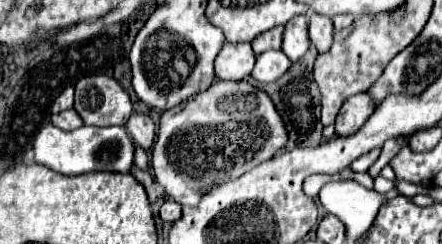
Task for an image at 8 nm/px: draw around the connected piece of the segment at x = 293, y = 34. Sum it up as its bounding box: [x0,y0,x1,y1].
[282,16,310,62]

